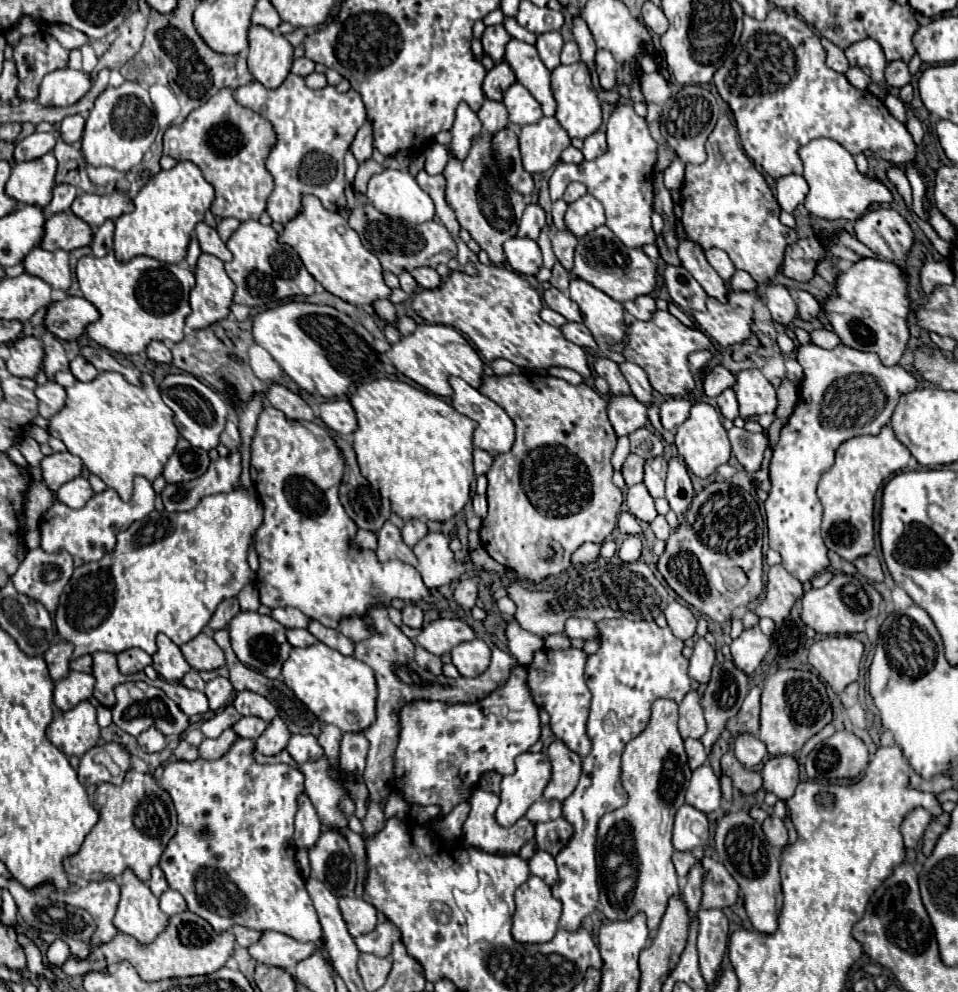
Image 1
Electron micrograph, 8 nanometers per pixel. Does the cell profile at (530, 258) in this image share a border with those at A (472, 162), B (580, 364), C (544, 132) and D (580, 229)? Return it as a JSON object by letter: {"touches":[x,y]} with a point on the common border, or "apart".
{"A":{"touches":[503,248]},"B":{"touches":[516,272]},"C":"apart","D":"apart"}

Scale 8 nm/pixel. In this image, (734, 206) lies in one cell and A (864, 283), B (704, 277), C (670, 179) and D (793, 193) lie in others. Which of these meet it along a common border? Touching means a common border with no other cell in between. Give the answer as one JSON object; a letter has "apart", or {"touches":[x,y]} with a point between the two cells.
{"A":"apart","B":{"touches":[696,242]},"C":{"touches":[683,176]},"D":{"touches":[776,200]}}

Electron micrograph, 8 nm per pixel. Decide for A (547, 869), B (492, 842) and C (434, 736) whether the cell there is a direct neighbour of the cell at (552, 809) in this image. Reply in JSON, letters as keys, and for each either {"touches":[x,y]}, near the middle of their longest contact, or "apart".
{"A":"apart","B":{"touches":[529,820]},"C":"apart"}

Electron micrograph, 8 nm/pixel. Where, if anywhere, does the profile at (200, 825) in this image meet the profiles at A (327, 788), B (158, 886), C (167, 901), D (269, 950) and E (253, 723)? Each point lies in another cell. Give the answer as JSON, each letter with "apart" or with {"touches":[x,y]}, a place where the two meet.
{"A":{"touches":[304,777]},"B":{"touches":[164,875]},"C":{"touches":[181,895]},"D":{"touches":[292,937]},"E":{"touches":[246,738]}}

